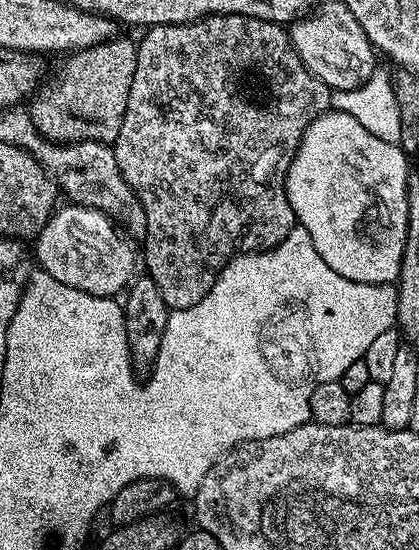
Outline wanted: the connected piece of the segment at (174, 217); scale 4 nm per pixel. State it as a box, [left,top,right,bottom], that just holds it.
[112,16,332,311]

